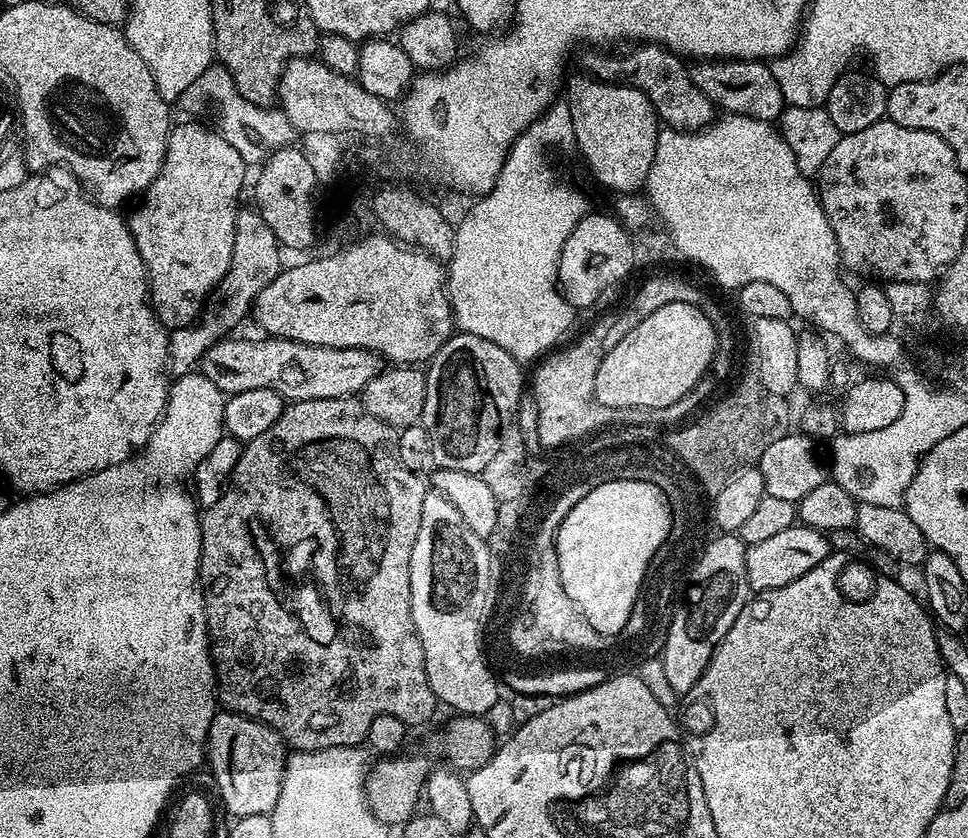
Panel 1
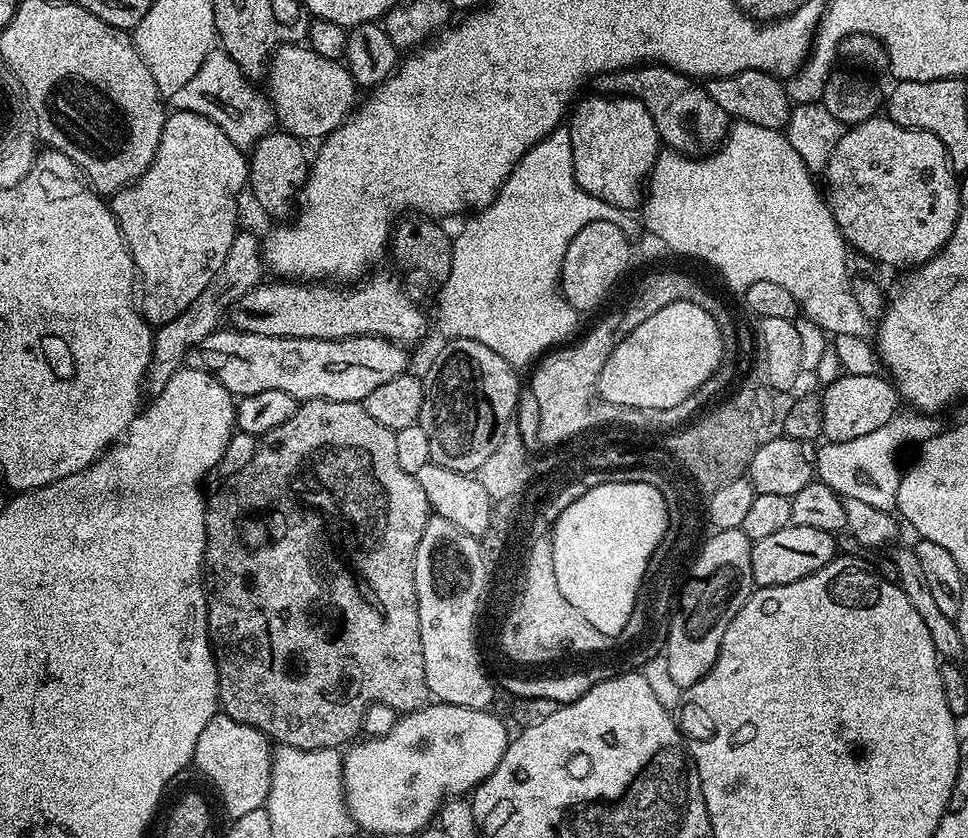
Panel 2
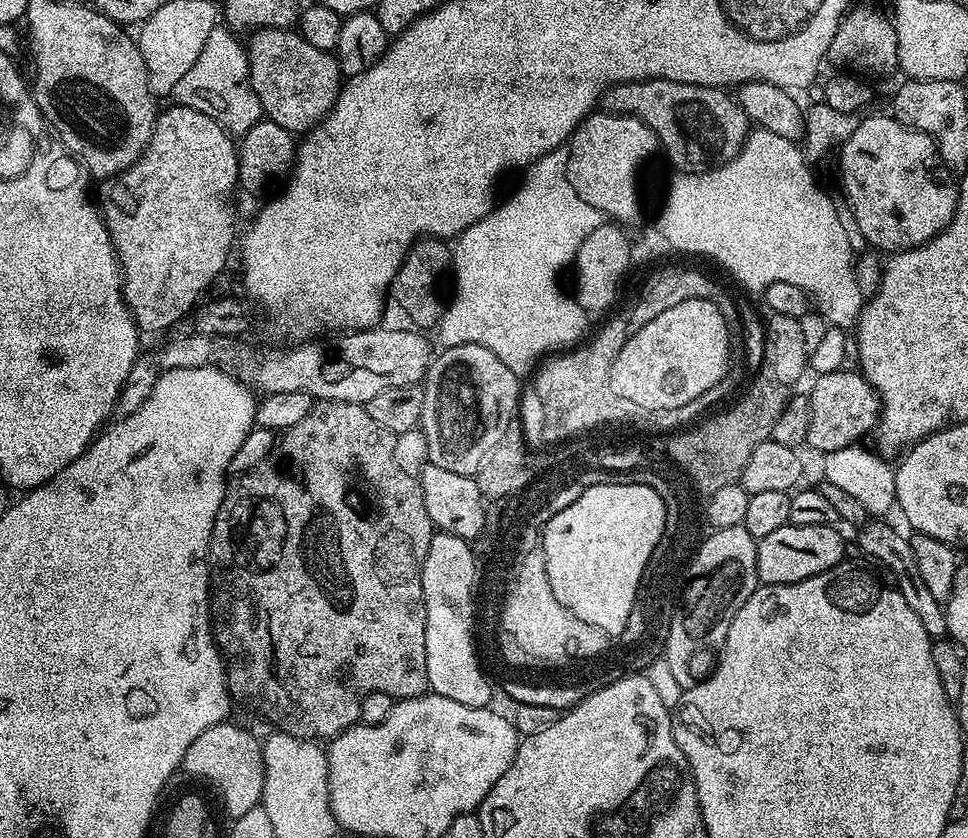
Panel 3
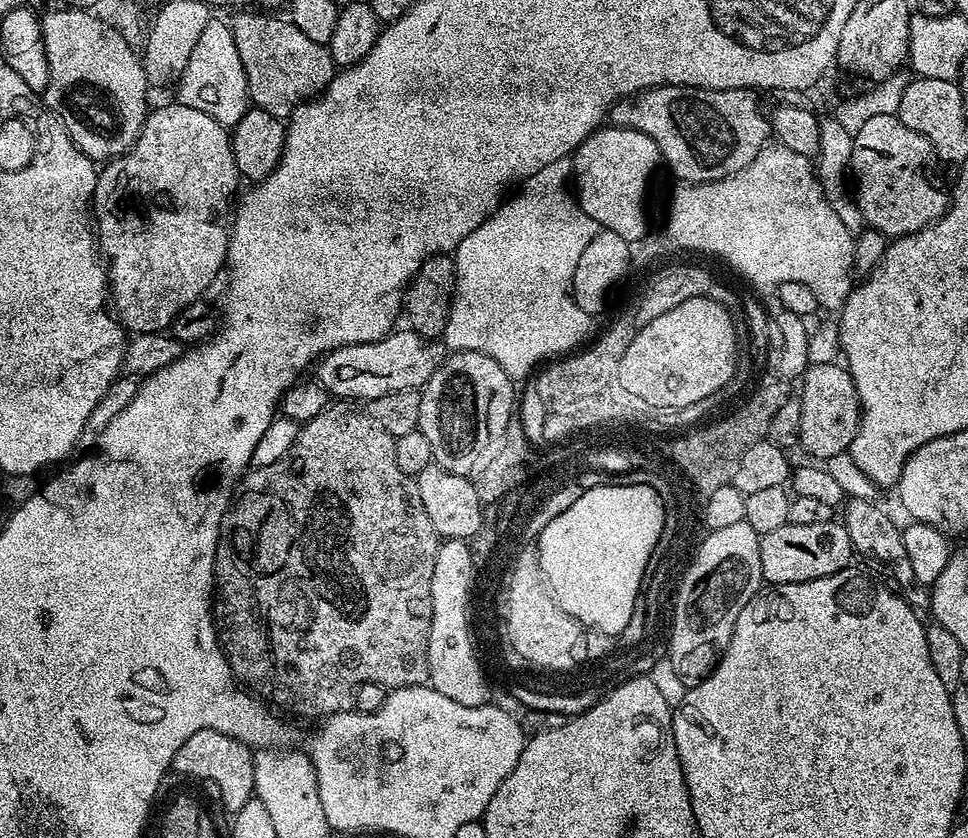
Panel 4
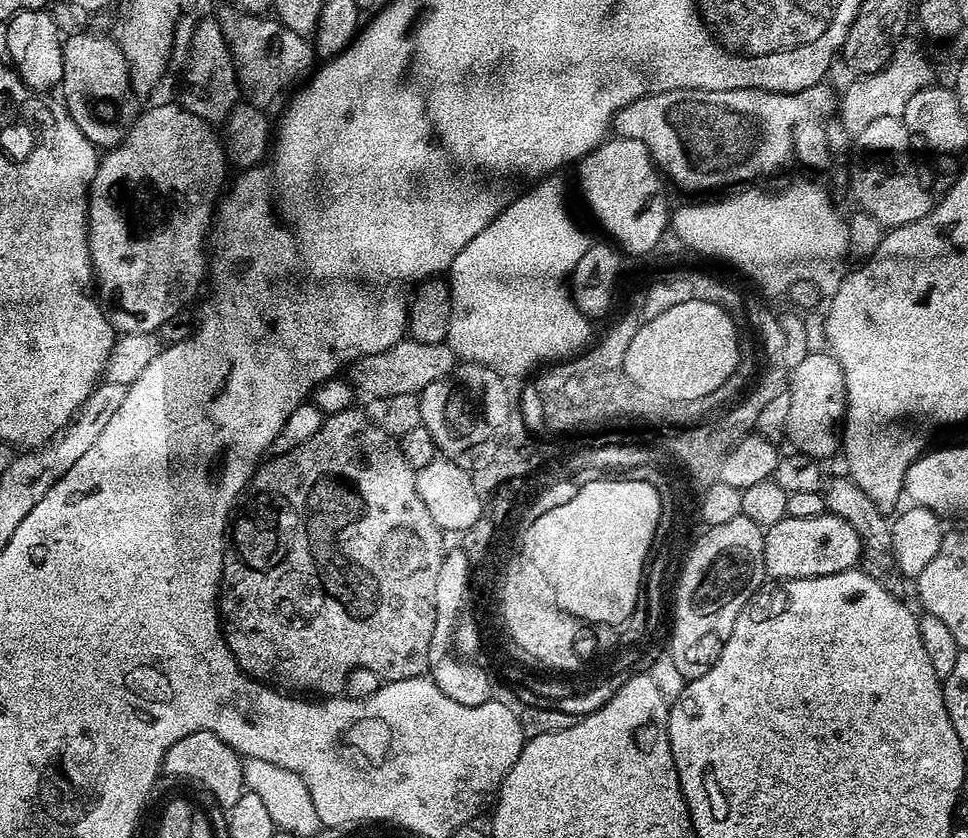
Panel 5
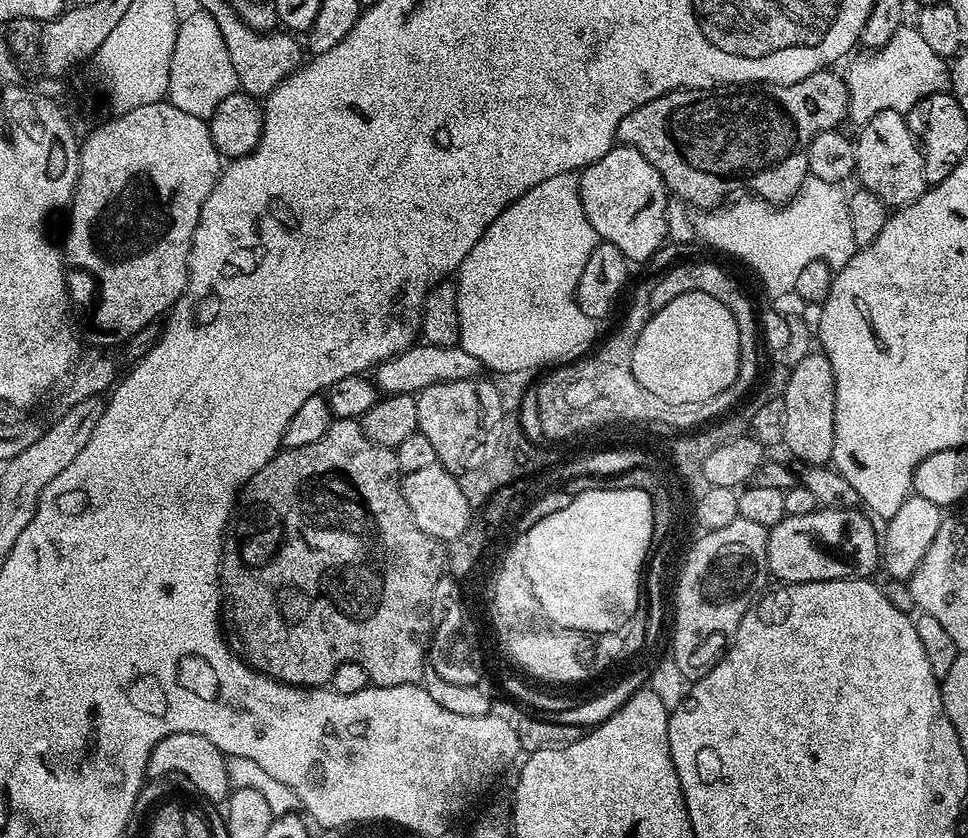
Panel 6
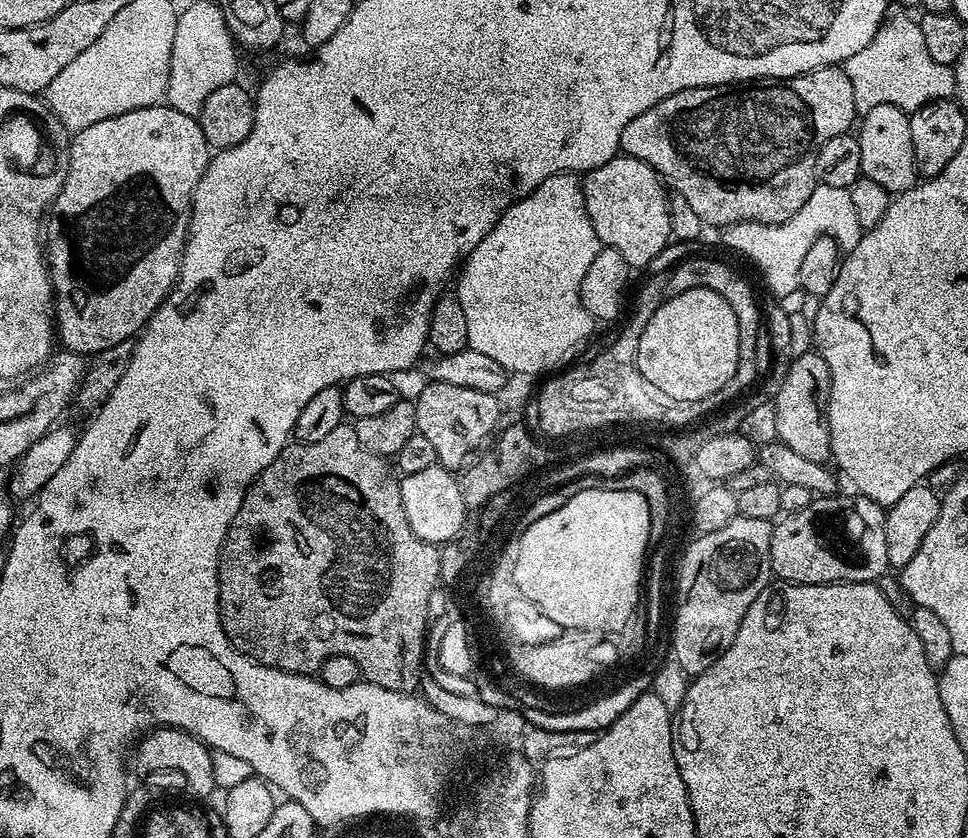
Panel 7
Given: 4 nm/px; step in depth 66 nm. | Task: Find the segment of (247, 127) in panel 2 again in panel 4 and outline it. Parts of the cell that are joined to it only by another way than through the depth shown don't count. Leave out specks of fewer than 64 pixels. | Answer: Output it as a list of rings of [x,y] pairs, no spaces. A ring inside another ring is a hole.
[[[210,18],[206,29],[202,30],[186,70],[180,75],[175,85],[177,103],[209,114],[219,124],[231,128],[241,120],[242,114],[248,111],[250,101],[246,86],[245,70],[238,57],[238,48],[234,45],[231,25],[227,21]]]

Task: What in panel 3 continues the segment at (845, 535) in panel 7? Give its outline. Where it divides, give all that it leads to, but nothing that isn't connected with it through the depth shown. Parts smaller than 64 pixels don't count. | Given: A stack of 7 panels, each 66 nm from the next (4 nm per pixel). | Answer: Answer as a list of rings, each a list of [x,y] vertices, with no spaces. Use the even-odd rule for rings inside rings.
[[[787,524],[782,530],[774,530],[774,534],[766,534],[766,538],[758,541],[756,546],[756,565],[761,585],[793,584],[802,582],[814,574],[822,574],[835,564],[841,563],[846,556],[846,540],[840,537],[839,527],[798,526]]]

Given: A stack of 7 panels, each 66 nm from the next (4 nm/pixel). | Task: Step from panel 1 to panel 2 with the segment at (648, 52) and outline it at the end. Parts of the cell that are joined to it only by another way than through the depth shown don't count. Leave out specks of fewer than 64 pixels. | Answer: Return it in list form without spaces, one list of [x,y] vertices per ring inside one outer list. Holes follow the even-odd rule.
[[[641,64],[635,68],[624,68],[621,72],[604,72],[594,81],[595,91],[601,96],[629,96],[650,110],[654,126],[661,141],[671,151],[684,156],[699,158],[716,151],[730,131],[730,117],[714,98],[710,98],[707,87],[700,88],[695,79],[683,76],[665,64]]]

